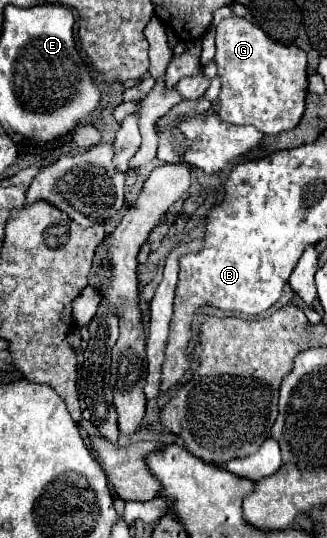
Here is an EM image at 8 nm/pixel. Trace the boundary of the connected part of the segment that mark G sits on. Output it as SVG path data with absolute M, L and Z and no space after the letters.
M230 16L216 26L218 78L222 82L218 94L216 116L236 126L254 126L262 134L280 134L296 128L304 116L308 96L306 52L270 40L258 26L244 16Z

